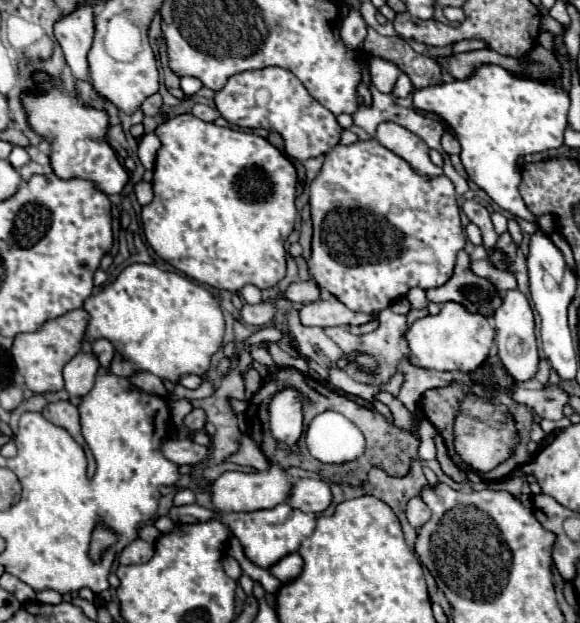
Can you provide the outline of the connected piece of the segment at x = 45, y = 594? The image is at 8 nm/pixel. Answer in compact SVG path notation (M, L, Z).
M46 589L36 594L36 600L44 604L57 605L62 602L62 595L56 591Z

